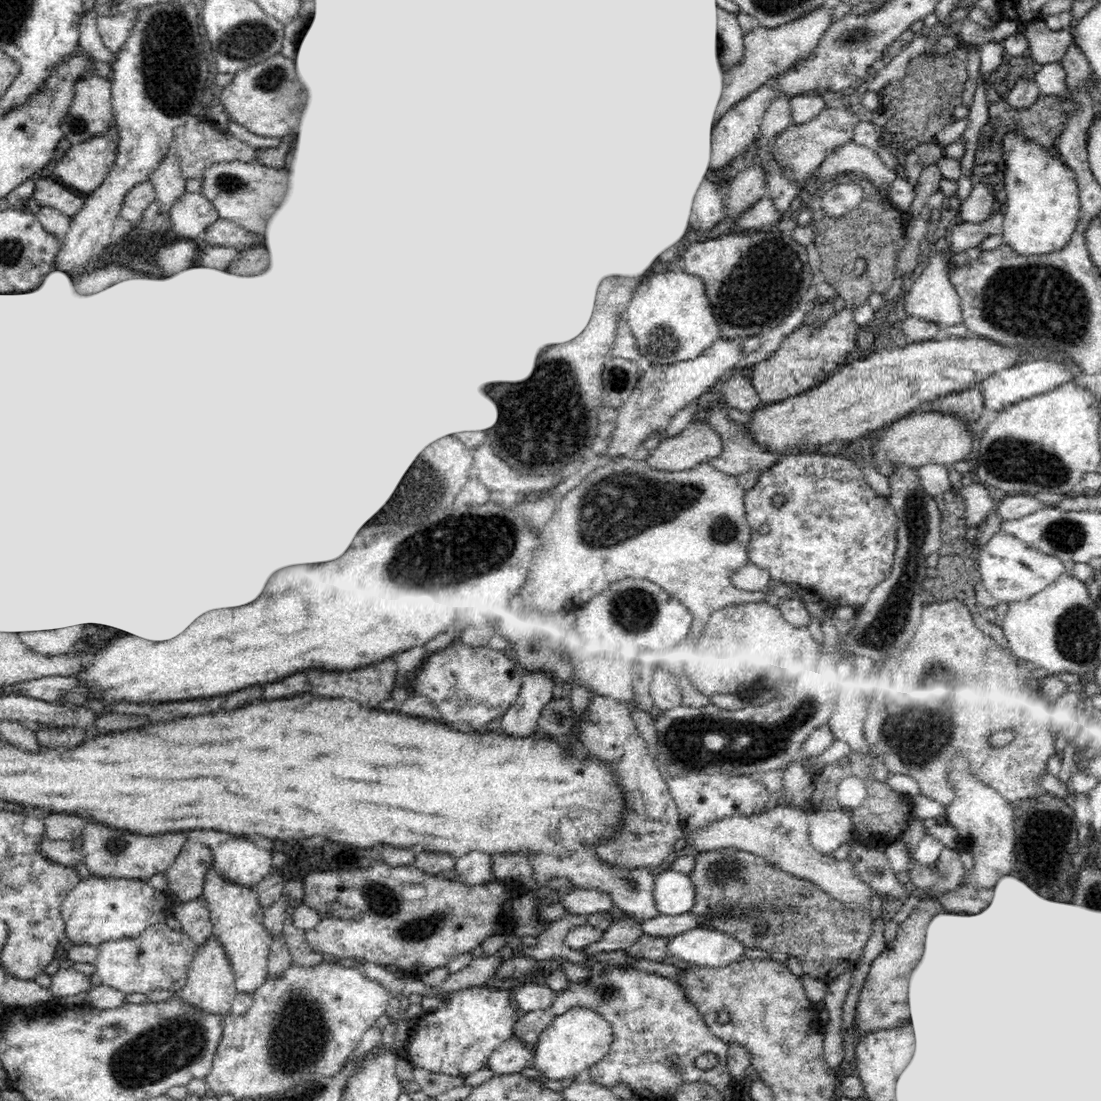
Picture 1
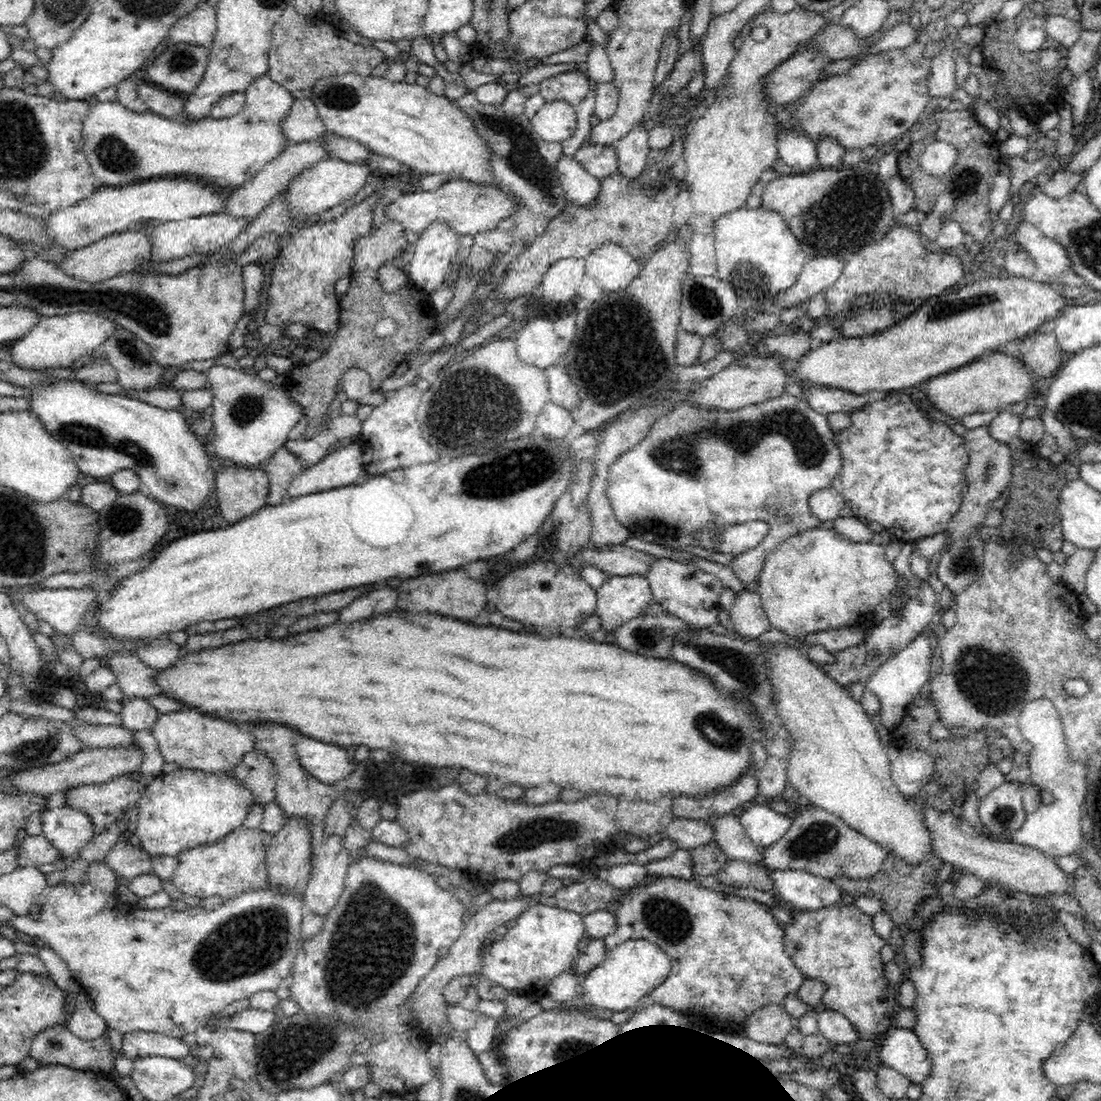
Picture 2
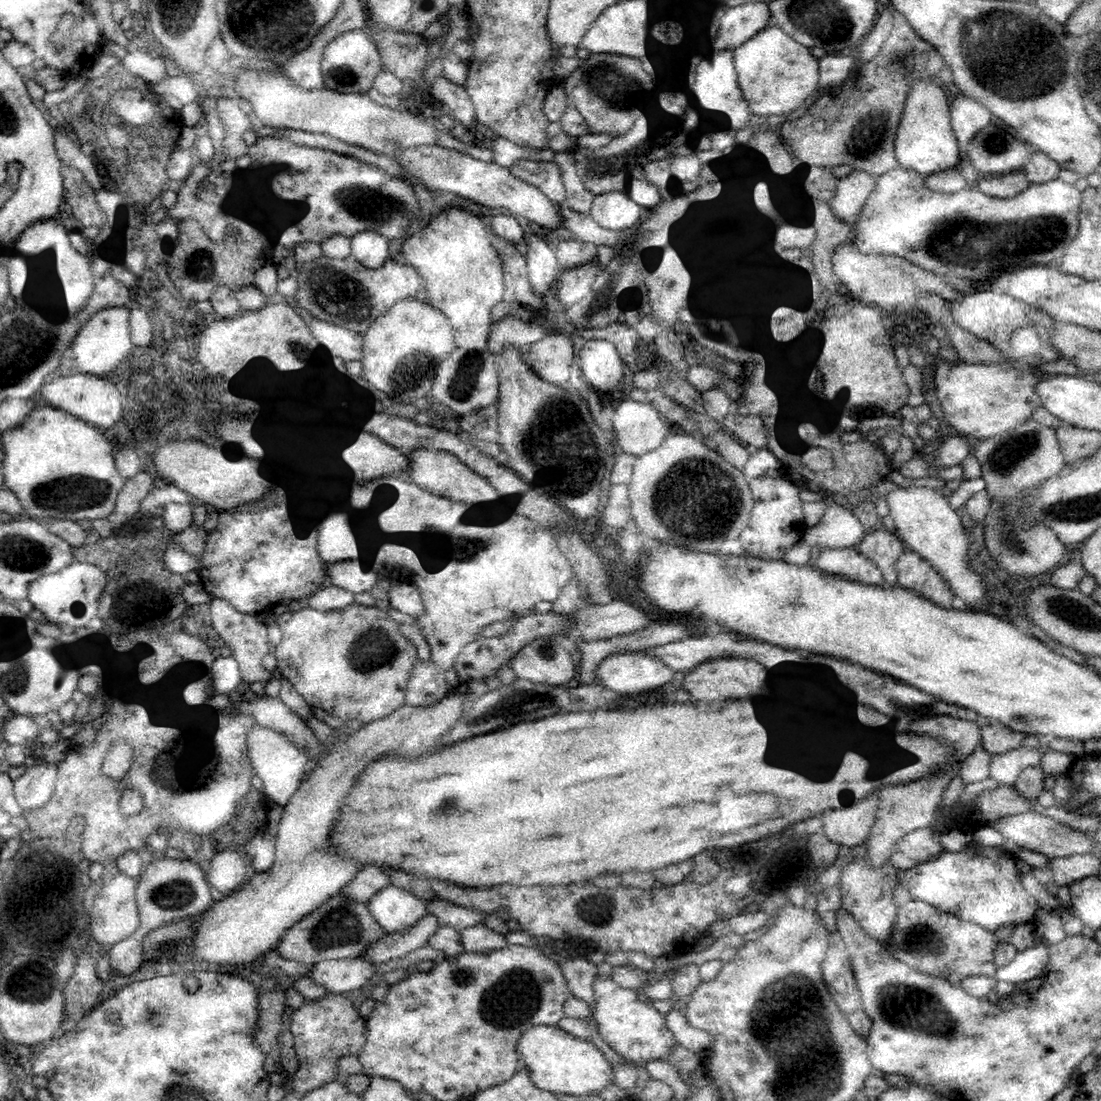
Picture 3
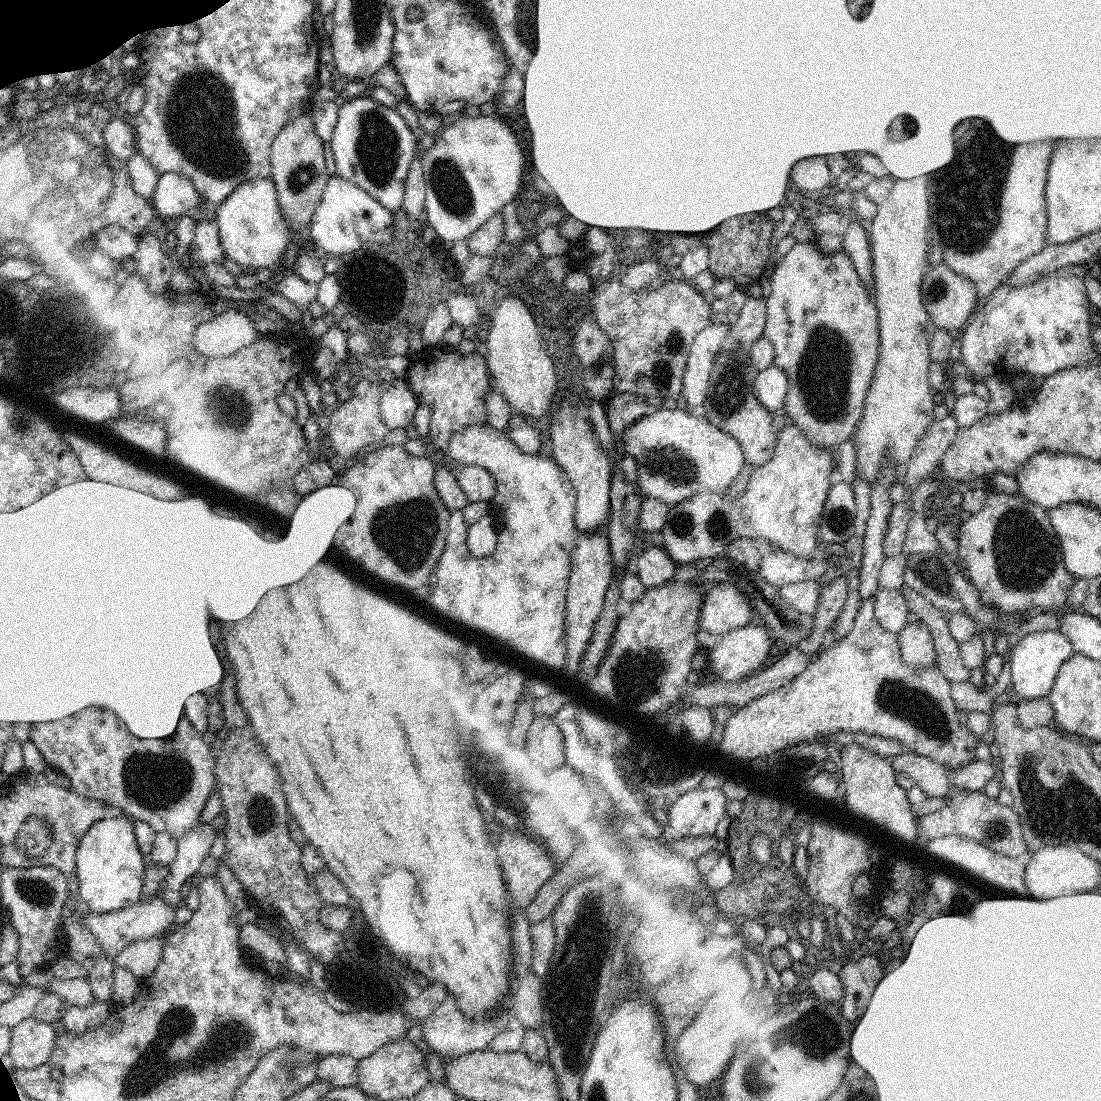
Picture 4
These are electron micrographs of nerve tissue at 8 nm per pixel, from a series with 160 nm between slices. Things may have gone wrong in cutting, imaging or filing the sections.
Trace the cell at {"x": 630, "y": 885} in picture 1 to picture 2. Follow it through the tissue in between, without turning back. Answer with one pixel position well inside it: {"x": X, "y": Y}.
{"x": 730, "y": 837}

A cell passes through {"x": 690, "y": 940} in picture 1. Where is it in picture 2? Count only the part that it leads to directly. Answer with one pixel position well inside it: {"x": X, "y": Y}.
{"x": 802, "y": 891}

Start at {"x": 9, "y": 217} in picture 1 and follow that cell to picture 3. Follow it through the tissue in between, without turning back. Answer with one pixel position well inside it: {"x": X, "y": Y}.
{"x": 965, "y": 234}

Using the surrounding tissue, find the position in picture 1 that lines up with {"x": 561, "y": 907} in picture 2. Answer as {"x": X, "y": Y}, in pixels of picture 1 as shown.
{"x": 488, "y": 991}

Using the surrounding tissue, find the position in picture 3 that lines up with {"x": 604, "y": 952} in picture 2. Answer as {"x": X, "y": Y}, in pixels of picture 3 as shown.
{"x": 565, "y": 1026}

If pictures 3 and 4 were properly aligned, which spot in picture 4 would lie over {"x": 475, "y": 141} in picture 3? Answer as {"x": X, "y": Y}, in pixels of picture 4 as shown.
{"x": 925, "y": 445}

